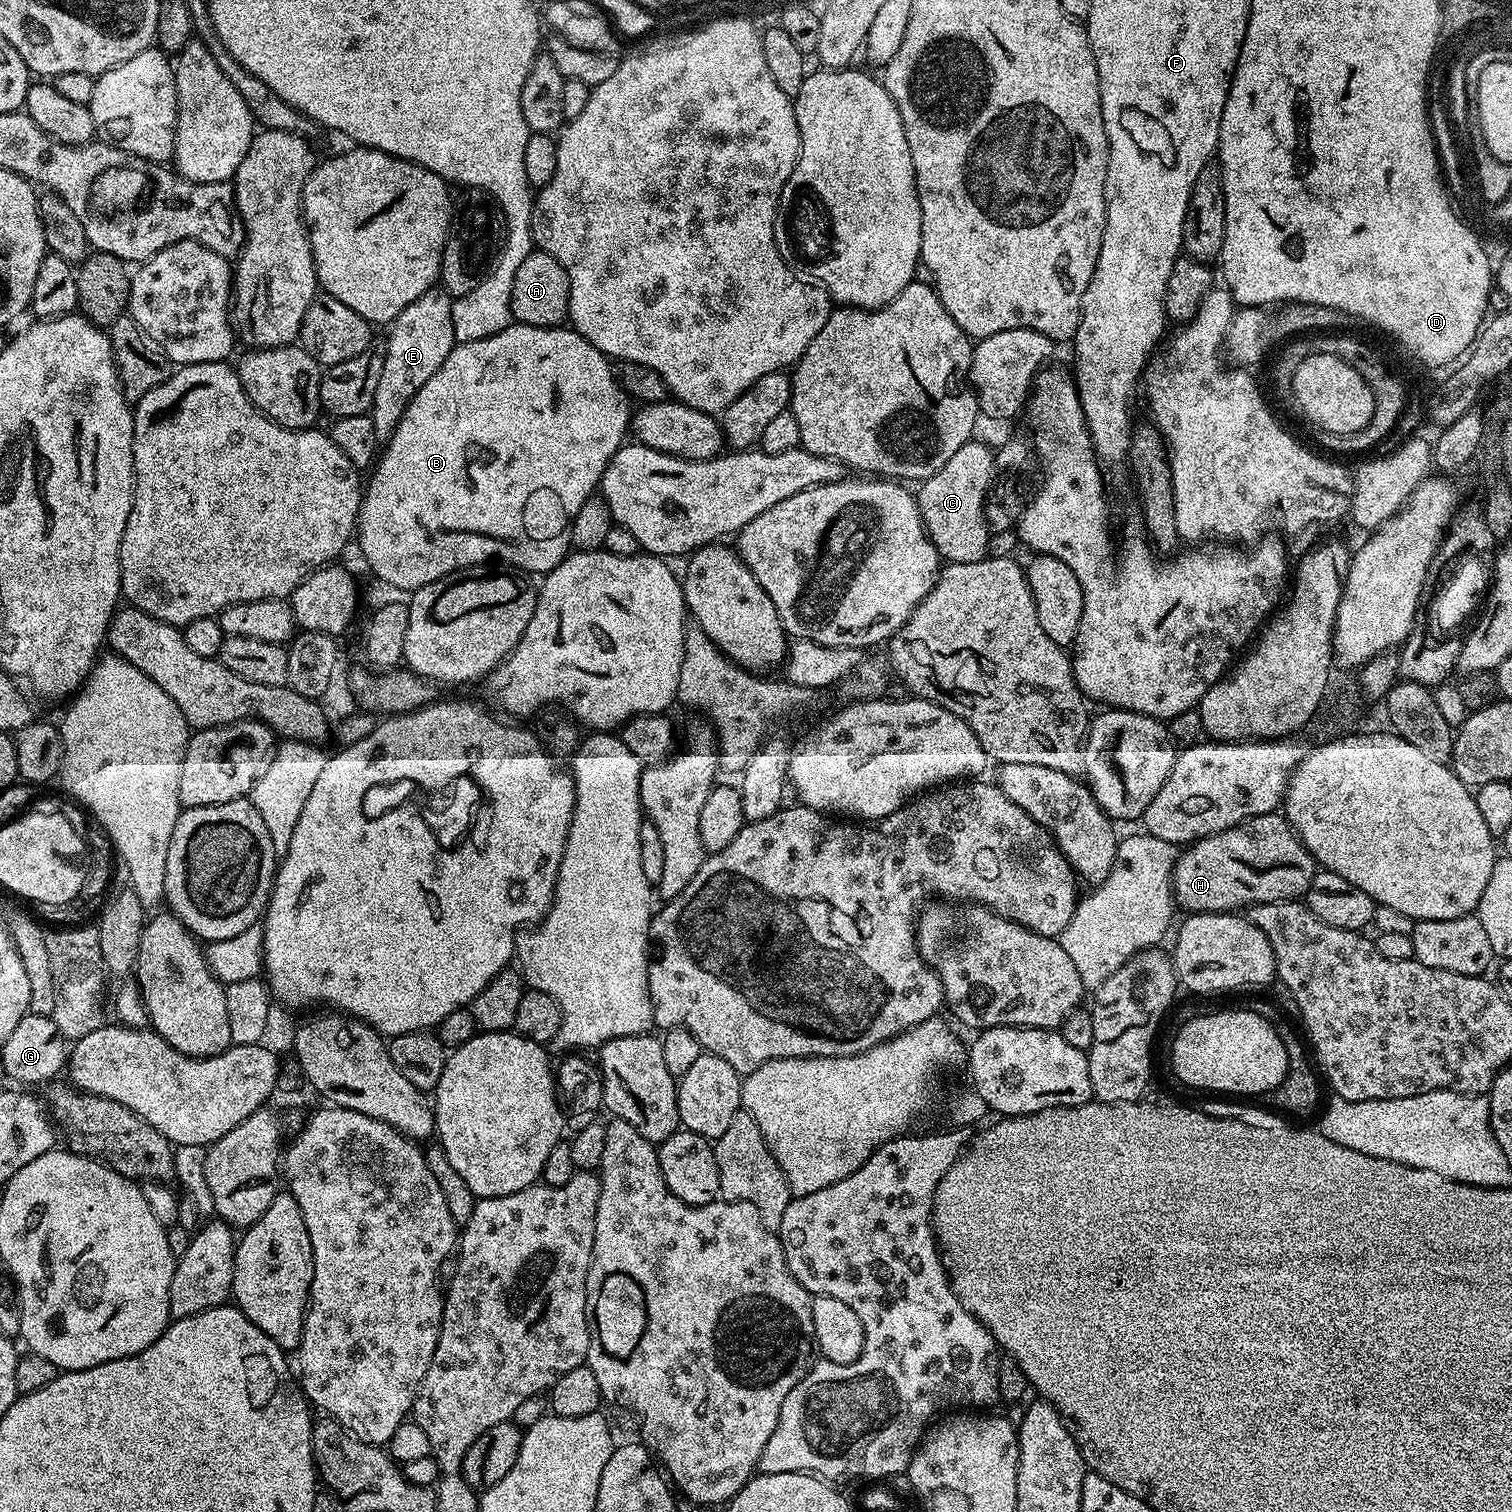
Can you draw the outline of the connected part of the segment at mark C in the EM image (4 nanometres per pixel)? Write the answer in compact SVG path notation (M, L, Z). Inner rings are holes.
M976 443L963 444L958 450L958 454L954 454L954 458L950 458L950 462L946 462L946 466L942 470L938 470L930 479L923 481L919 485L920 492L915 493L916 504L920 508L924 528L928 532L929 538L934 542L940 557L949 564L978 562L985 559L990 552L988 549L990 525L988 519L984 517L984 506L990 496L988 487L992 484L992 478L994 479L994 452L992 448L988 449L986 445Z

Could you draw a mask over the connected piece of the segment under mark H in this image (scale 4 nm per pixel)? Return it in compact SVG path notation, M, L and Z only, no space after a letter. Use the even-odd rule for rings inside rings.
M1267 812L1261 816L1252 816L1233 828L1215 832L1212 836L1203 836L1185 847L1176 857L1176 868L1172 871L1172 891L1177 905L1180 904L1188 914L1198 912L1235 913L1236 908L1247 909L1253 904L1294 900L1303 897L1312 879L1316 876L1318 865L1309 854L1306 846L1283 815Z

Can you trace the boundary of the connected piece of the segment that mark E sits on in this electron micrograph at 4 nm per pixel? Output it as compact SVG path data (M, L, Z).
M433 286L426 294L414 298L402 314L394 319L388 332L388 352L383 353L382 374L378 378L378 390L374 390L374 402L370 413L374 422L377 441L387 442L394 434L406 406L426 386L426 381L446 362L450 350L457 343L452 321L453 297L444 288Z

